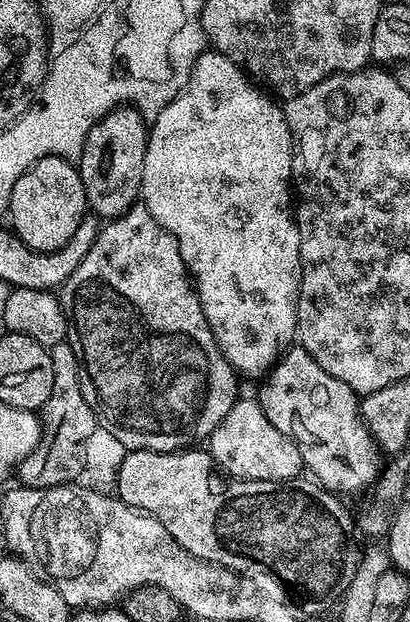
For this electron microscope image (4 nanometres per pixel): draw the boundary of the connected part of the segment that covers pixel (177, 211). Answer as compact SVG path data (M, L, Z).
M203 50L192 66L190 81L173 102L164 106L164 110L160 110L157 116L153 117L146 137L141 203L146 205L152 218L156 218L156 222L160 222L160 226L164 226L164 230L168 230L176 238L180 246L180 254L186 263L186 270L190 273L192 283L200 298L204 318L208 318L208 326L214 332L214 337L218 339L226 360L234 367L234 371L243 377L258 375L261 377L269 373L280 355L280 349L295 339L298 330L298 291L302 281L302 263L300 262L300 230L295 209L292 207L296 149L283 105L277 102L279 103L273 95L267 94L251 77L247 76L239 64L232 62L219 52Z

